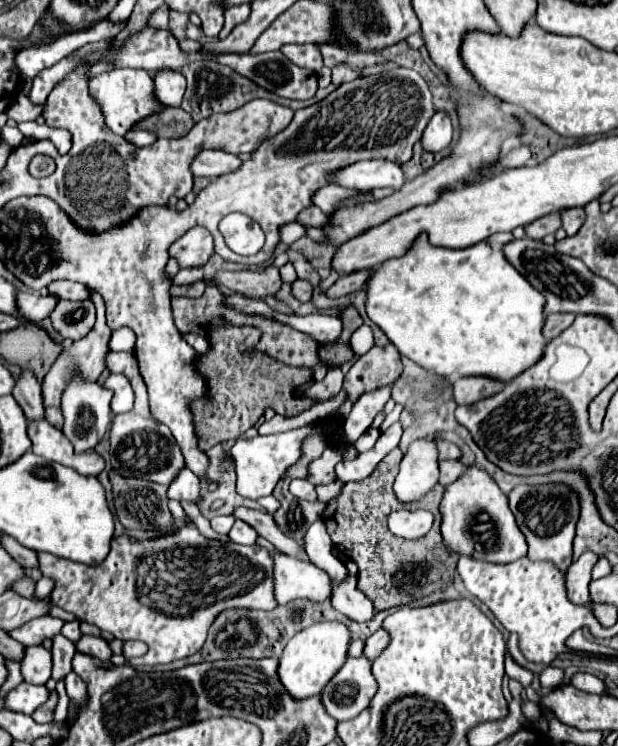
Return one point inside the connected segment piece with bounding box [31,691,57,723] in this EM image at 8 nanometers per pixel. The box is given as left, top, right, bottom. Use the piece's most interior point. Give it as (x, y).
(44, 714)

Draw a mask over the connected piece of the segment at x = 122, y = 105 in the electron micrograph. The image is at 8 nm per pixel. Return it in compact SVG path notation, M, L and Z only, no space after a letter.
M115 69L115 71L103 73L103 75L95 75L89 81L89 91L99 101L101 109L105 113L107 127L121 137L125 133L129 133L141 119L155 115L163 109L163 105L159 105L159 101L155 97L153 77L149 73L145 73L143 69Z

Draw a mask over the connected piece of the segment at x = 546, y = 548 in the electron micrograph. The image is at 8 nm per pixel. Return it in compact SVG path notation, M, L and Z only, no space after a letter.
M561 483L547 485L517 485L509 493L509 507L517 519L521 533L527 537L531 561L551 561L561 571L573 561L573 537L579 517L579 497L577 493Z

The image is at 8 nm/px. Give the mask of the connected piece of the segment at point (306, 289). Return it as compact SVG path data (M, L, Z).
M297 279L297 281L293 283L293 295L295 295L295 299L299 299L301 303L311 301L311 295L313 295L313 287L311 287L311 283L309 283L309 281L301 281L301 279Z

